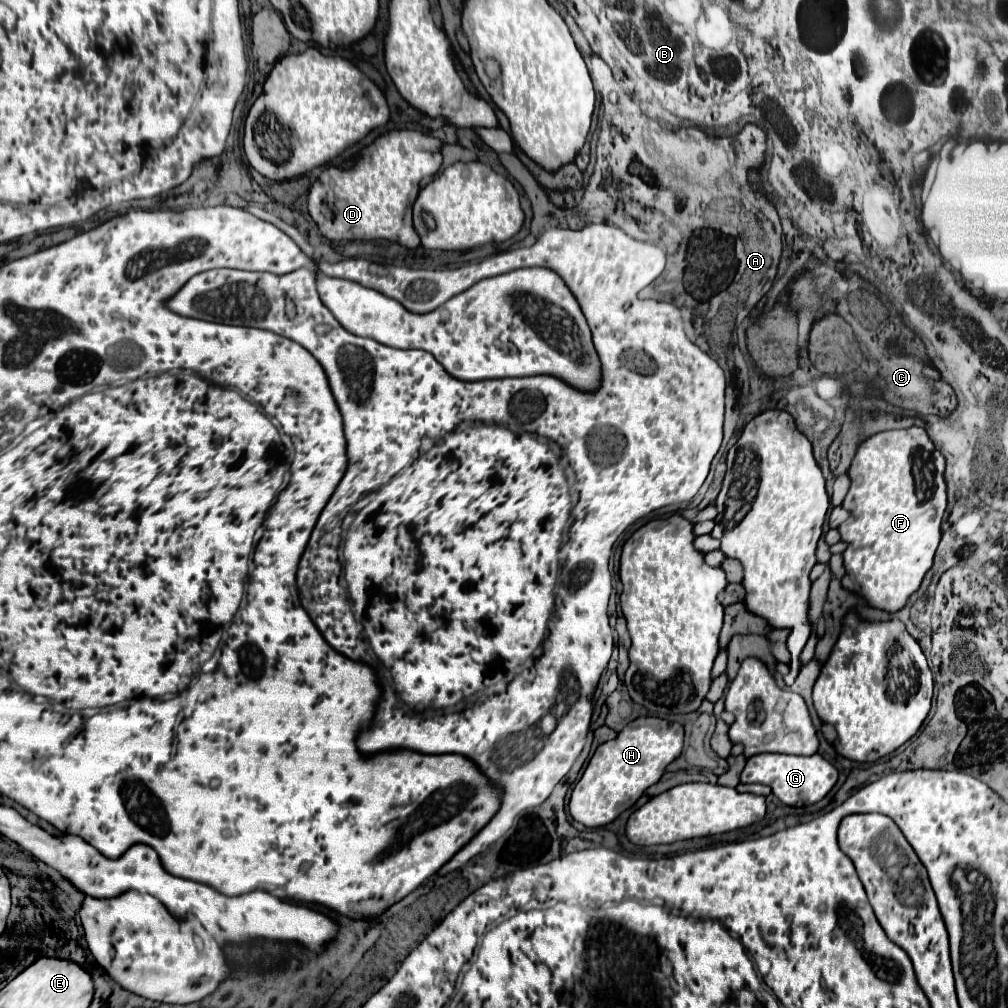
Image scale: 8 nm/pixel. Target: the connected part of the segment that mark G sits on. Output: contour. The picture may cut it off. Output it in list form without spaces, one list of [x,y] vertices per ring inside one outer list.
[[[760,753],[746,761],[746,767],[740,775],[742,783],[760,783],[772,787],[772,793],[786,805],[802,807],[820,801],[838,781],[838,771],[818,753],[812,757],[784,755],[784,753]]]

